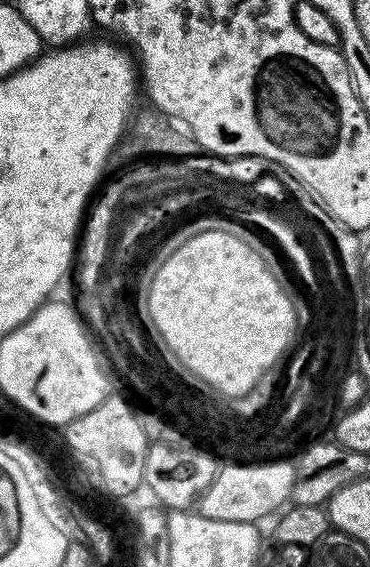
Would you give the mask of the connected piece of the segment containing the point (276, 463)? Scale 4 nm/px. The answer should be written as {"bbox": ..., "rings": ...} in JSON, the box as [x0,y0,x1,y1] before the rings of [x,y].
{"bbox":[198,460,296,523],"rings":[[[265,460],[263,463],[228,463],[224,466],[217,472],[214,483],[210,483],[210,487],[200,497],[198,512],[202,516],[226,523],[246,523],[247,521],[260,523],[263,517],[270,516],[275,509],[281,508],[280,510],[283,510],[289,504],[292,488],[296,486],[296,466],[291,460]]]}

